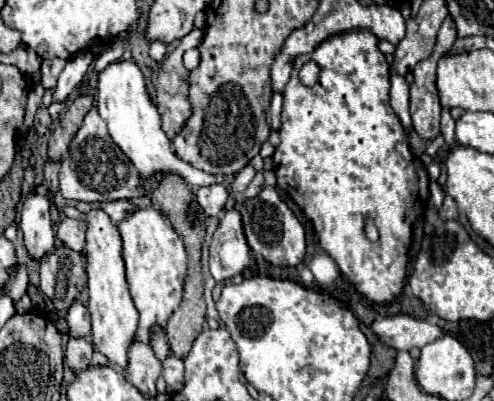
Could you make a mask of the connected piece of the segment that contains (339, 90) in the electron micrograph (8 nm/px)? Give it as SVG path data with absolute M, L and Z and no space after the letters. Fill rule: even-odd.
M348 33L348 37L332 37L332 41L324 41L320 49L294 59L292 77L284 91L280 145L272 155L278 187L286 189L294 203L312 221L320 247L336 261L342 275L372 303L392 303L400 297L406 283L412 223L424 215L430 197L428 171L422 161L416 161L410 153L410 141L388 103L388 89L388 63L378 51L378 41L372 33ZM306 57L322 67L320 77L312 87L304 87L298 81L298 71L306 63ZM366 215L374 219L380 231L376 243L368 241L364 235Z

